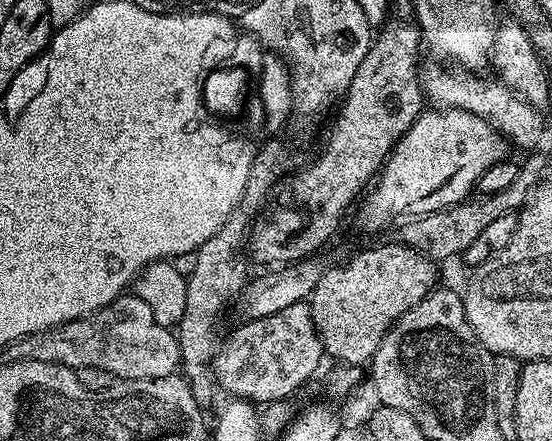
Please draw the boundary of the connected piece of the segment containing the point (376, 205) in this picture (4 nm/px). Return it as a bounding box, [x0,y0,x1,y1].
[358,108,508,232]

